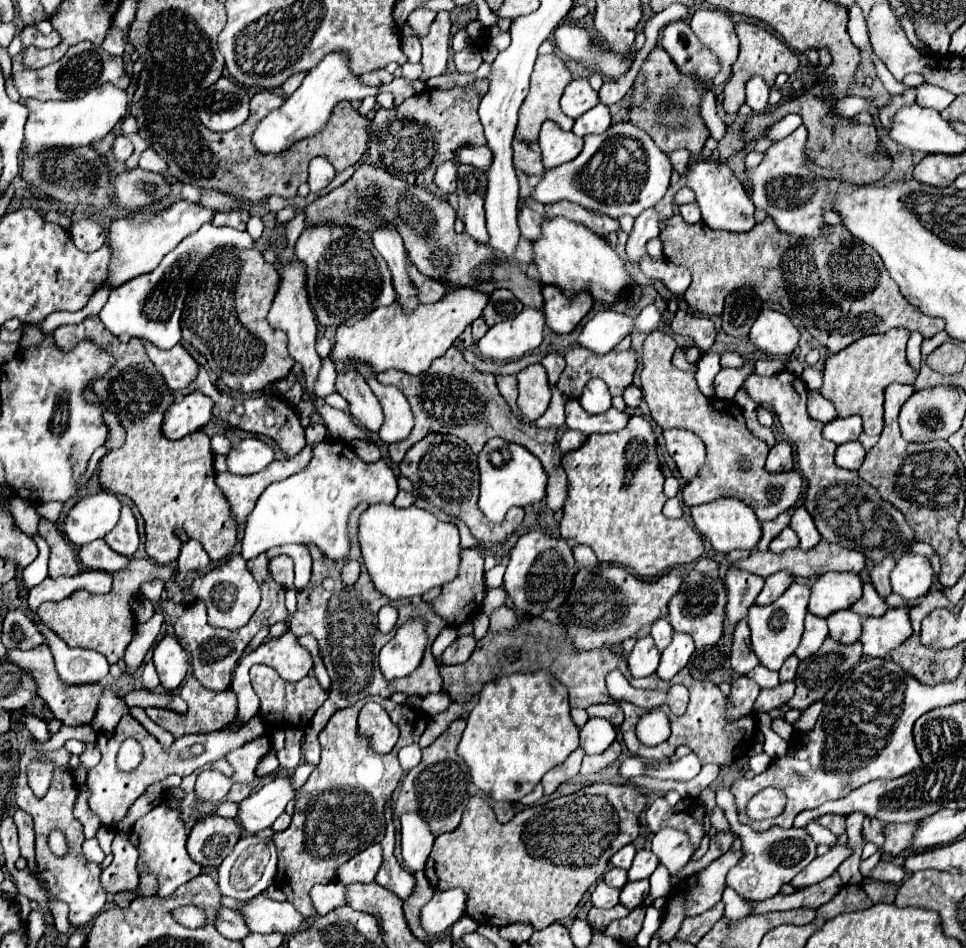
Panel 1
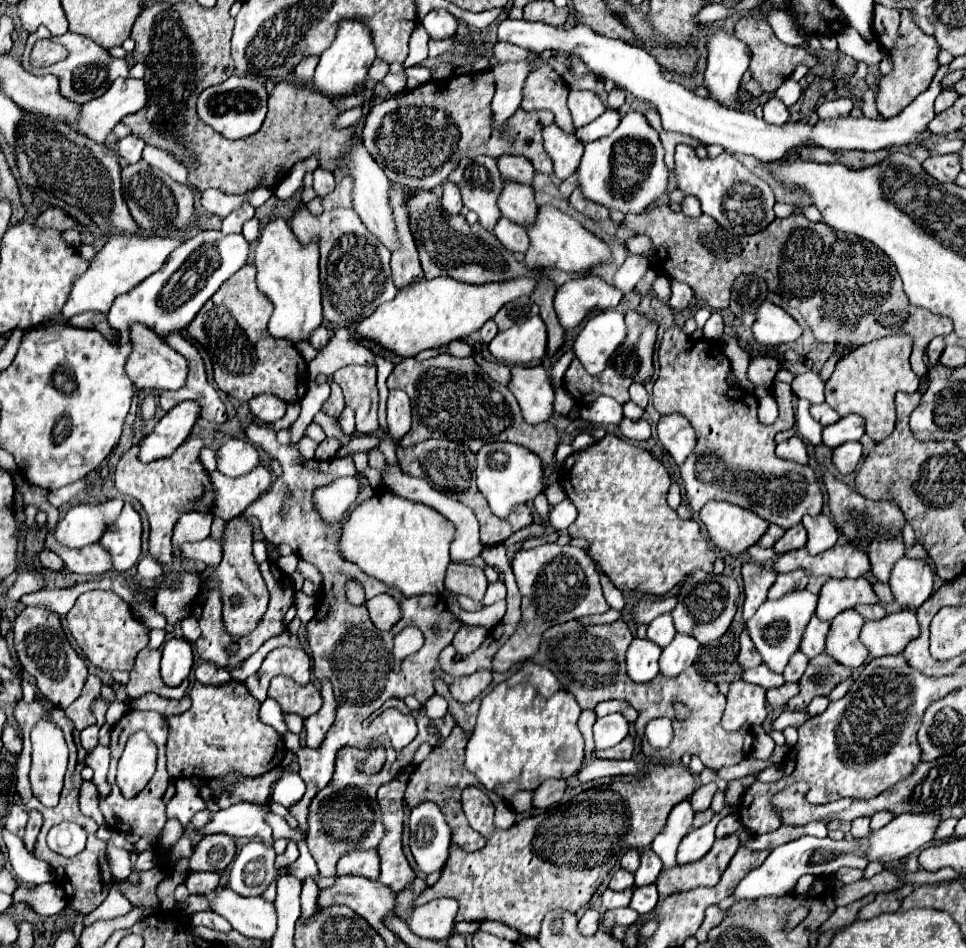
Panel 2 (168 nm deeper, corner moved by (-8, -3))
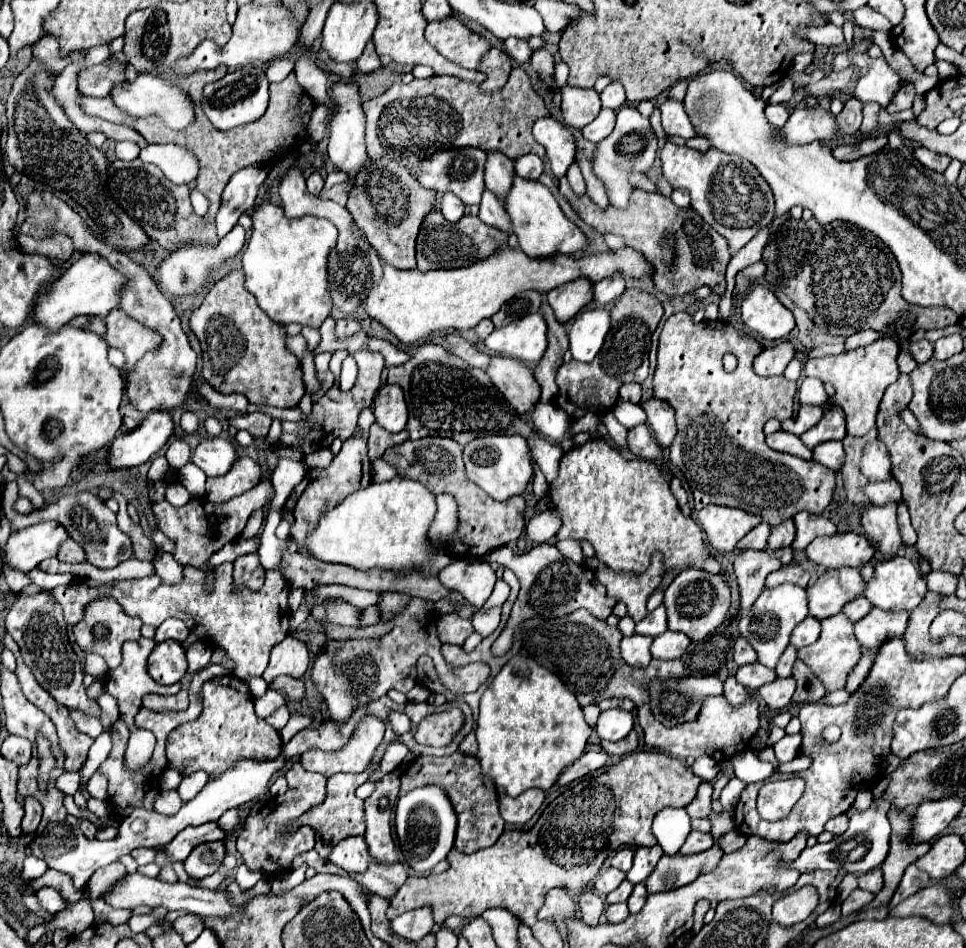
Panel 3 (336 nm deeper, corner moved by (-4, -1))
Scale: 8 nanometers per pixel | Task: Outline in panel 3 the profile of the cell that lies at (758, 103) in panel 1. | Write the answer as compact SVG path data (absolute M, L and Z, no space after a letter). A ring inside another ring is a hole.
M768 104L766 106L766 118L768 118L768 122L774 124L774 126L778 126L778 128L786 124L788 116L790 116L790 112L782 104Z

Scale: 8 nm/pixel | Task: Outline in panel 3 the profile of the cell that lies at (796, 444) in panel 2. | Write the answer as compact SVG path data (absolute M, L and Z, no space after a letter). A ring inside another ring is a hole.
M774 432L770 436L766 436L766 444L772 448L772 450L780 450L780 452L786 452L786 454L792 454L792 456L798 456L798 458L804 458L804 460L810 460L812 458L812 452L802 444L802 440L790 432Z

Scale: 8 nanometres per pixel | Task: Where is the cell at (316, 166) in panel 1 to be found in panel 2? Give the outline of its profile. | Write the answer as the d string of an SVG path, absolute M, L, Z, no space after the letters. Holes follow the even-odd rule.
M316 168L314 170L314 192L322 198L326 194L330 194L336 186L336 178L332 172L324 170L324 168Z

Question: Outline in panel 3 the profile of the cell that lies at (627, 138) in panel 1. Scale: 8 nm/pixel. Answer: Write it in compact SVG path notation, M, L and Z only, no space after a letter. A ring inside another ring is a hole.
M622 106L618 110L618 120L616 120L616 128L612 130L612 134L602 140L598 144L598 150L592 158L594 164L594 172L596 176L604 182L606 192L608 192L608 200L610 204L614 204L616 208L626 208L630 194L634 190L634 186L628 182L628 174L630 172L646 172L656 158L656 150L658 150L658 138L648 122L648 118L644 118L636 106Z

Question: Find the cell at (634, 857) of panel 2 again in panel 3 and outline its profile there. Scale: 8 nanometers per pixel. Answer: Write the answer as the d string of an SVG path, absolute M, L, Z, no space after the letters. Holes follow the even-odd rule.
M622 848L614 854L612 858L612 866L622 870L622 872L628 872L632 868L632 858L634 858L634 850L632 848Z

